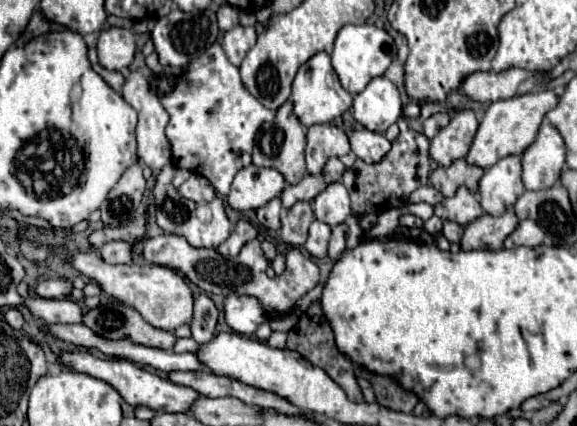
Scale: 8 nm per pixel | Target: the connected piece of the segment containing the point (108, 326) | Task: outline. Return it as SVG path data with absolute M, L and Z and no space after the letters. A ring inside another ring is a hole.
M106 293L100 295L102 303L84 315L84 325L88 325L98 335L108 337L108 339L128 337L134 343L148 345L148 347L158 347L158 349L174 347L176 343L174 333L154 329L150 323L142 319L142 315L136 309L120 303L118 299L112 299L108 307L108 297L110 295Z

